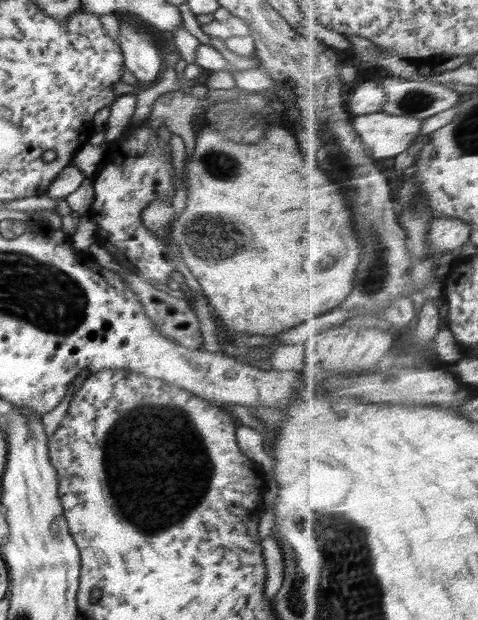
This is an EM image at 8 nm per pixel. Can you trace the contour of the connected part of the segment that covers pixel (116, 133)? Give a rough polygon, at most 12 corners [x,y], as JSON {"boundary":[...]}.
{"boundary":[[134,94],[117,97],[110,106],[105,143],[114,143],[131,125]]}

